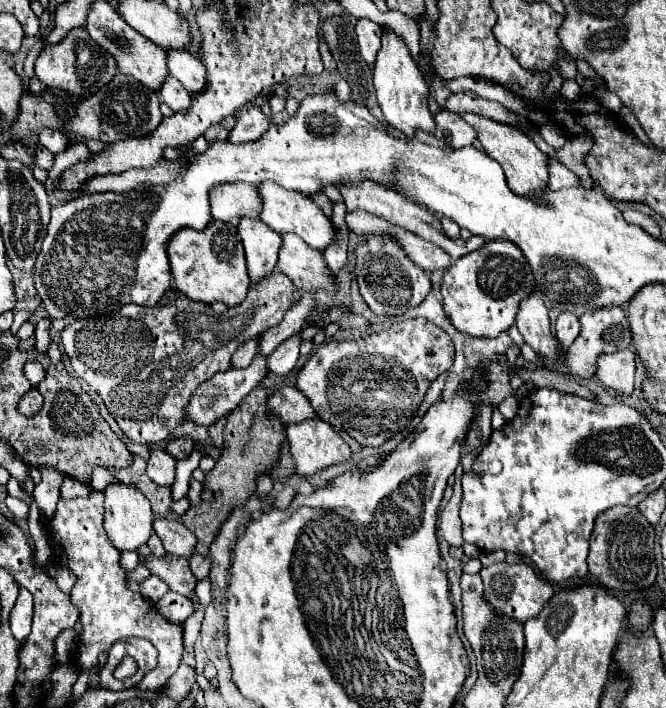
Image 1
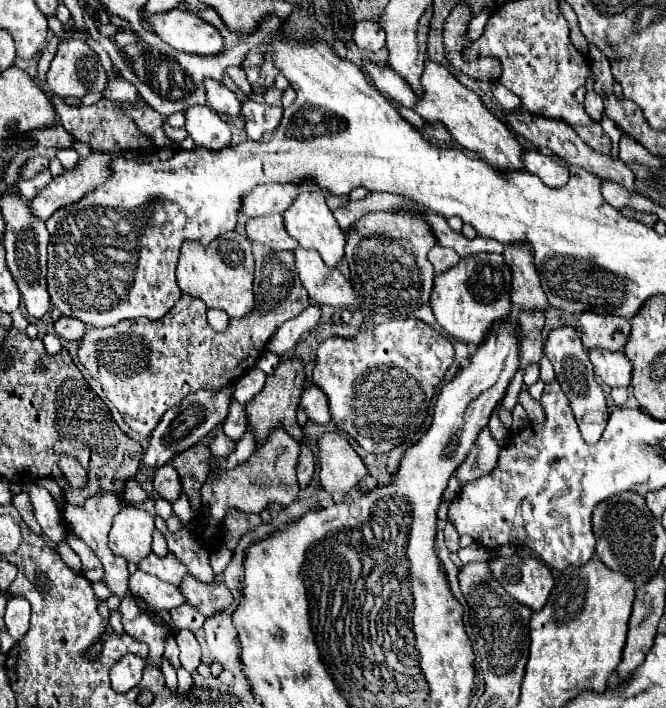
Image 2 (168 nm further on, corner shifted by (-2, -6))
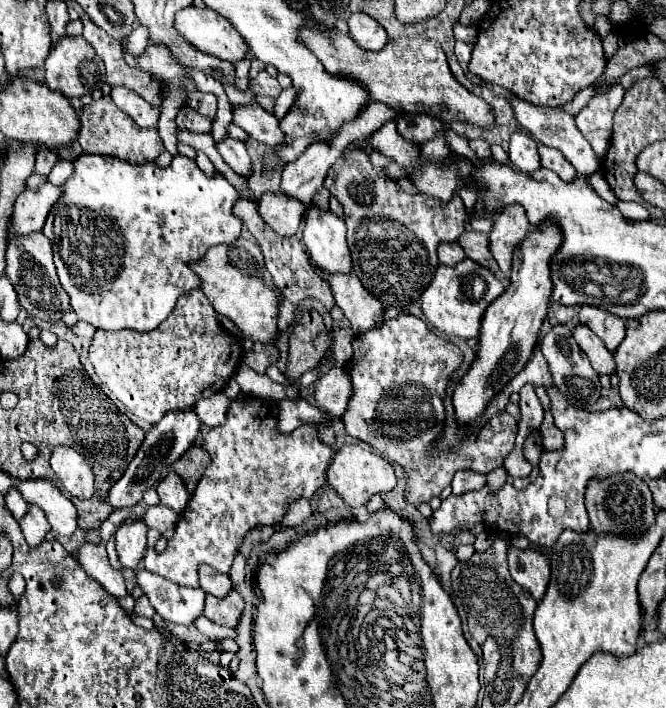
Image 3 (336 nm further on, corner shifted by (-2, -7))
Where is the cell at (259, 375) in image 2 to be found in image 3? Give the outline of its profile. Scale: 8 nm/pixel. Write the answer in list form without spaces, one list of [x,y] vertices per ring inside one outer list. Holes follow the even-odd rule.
[[[219,391],[219,395],[211,395],[207,399],[201,399],[197,407],[197,415],[201,417],[205,427],[217,427],[219,423],[225,423],[227,407],[231,405],[231,399]]]

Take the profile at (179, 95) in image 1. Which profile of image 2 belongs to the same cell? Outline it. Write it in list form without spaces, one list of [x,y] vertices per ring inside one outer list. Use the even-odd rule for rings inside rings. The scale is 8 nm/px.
[[[193,106],[191,110],[185,110],[185,118],[185,128],[197,146],[221,150],[231,144],[229,126],[209,106]]]

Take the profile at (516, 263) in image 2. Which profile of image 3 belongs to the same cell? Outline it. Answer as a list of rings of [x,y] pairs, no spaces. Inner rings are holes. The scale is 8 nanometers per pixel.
[[[509,205],[493,223],[491,229],[491,253],[505,275],[505,279],[511,279],[511,267],[513,267],[513,253],[523,243],[523,239],[529,235],[531,225],[527,221],[527,215],[521,205]]]

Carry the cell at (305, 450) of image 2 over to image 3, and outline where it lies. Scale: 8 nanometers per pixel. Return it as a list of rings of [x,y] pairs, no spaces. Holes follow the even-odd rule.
[[[249,399],[245,403],[233,401],[227,413],[227,423],[221,427],[213,427],[205,435],[203,449],[211,455],[211,465],[205,469],[191,501],[181,513],[175,525],[173,539],[169,539],[167,549],[159,557],[155,557],[155,551],[147,551],[143,557],[143,567],[147,571],[153,571],[183,587],[197,587],[197,567],[201,563],[227,573],[245,533],[251,527],[277,523],[285,515],[289,503],[299,497],[311,499],[317,489],[327,483],[325,469],[333,455],[333,449],[317,439],[317,431],[311,425],[303,425],[291,435],[279,435],[275,431],[275,403],[261,399]]]

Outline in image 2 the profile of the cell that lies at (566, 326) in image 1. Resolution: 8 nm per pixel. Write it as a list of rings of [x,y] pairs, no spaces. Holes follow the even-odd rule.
[[[561,326],[561,328],[551,330],[547,334],[545,344],[543,344],[543,352],[551,360],[551,364],[555,368],[555,374],[557,374],[557,382],[561,384],[561,390],[569,398],[569,404],[571,404],[571,410],[573,410],[575,420],[579,424],[583,440],[587,444],[599,442],[599,438],[601,438],[601,434],[605,430],[605,422],[607,422],[607,406],[605,406],[603,390],[595,382],[593,364],[591,364],[591,360],[587,356],[587,350],[579,342],[577,330],[573,326]]]

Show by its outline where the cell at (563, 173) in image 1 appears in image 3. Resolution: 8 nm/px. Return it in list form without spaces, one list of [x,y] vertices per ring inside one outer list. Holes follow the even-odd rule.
[[[513,133],[509,143],[509,165],[523,173],[539,171],[541,159],[537,153],[537,141],[525,133]]]

